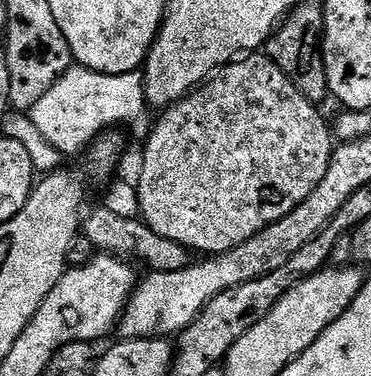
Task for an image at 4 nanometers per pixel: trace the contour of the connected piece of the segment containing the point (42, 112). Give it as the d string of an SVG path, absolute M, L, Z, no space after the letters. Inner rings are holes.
M88 67L67 69L29 111L38 132L62 154L83 151L116 124L134 121L146 110L144 76L141 71L120 74L96 73Z

